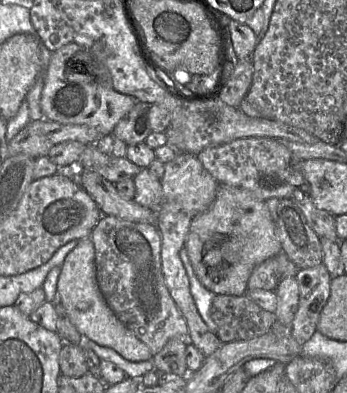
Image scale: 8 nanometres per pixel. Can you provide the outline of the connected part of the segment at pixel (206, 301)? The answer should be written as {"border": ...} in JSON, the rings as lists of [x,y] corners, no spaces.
{"border":[[[184,247],[180,250],[179,257],[185,268],[189,280],[190,293],[193,297],[197,310],[206,323],[208,329],[211,332],[216,333],[217,326],[211,317],[211,306],[216,295],[206,289],[197,278],[187,254],[187,250]]]}

